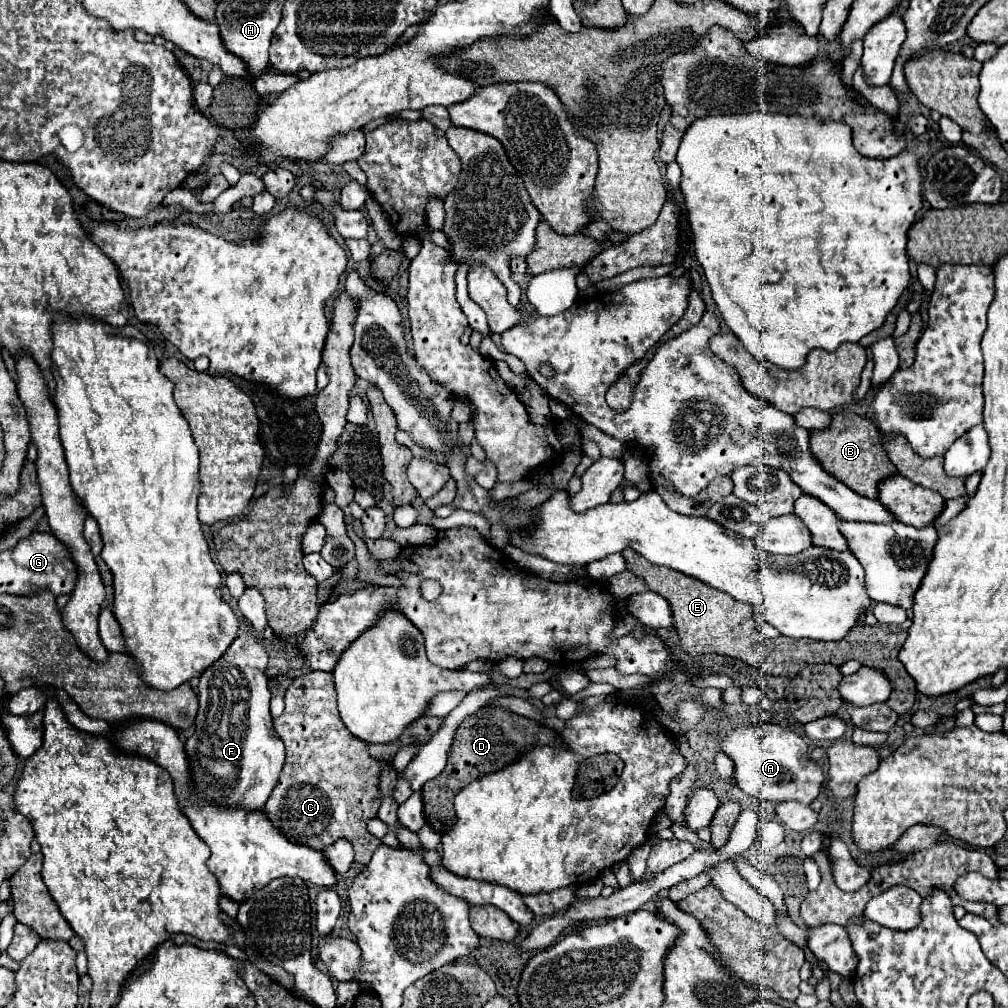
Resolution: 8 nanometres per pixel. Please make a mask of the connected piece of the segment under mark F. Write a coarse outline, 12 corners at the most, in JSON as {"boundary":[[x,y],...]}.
{"boundary":[[243,632],[201,674],[195,792],[259,810],[285,762],[267,650]]}

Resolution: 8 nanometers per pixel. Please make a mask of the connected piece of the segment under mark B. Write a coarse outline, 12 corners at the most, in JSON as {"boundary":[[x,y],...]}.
{"boundary":[[835,412],[811,432],[831,476],[867,498],[897,474],[875,424]]}

